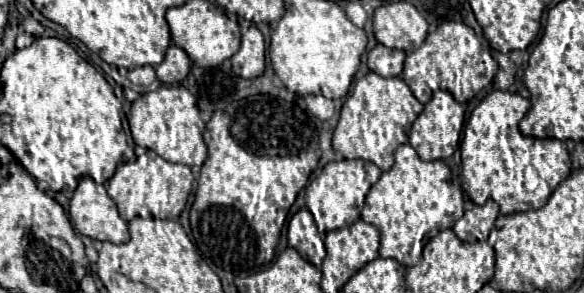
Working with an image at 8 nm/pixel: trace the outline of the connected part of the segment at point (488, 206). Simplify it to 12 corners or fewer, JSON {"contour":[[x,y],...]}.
{"contour":[[475,205],[453,225],[461,241],[487,241],[499,205]]}

